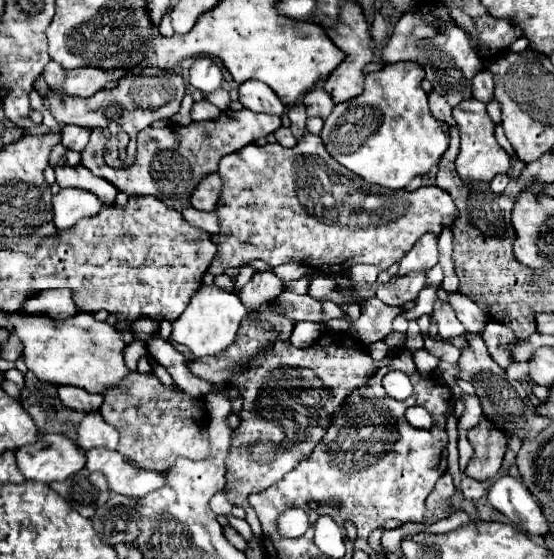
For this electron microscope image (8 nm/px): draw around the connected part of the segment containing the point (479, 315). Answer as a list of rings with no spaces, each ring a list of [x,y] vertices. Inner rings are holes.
[[[451,294],[449,304],[453,306],[459,322],[465,326],[469,334],[481,334],[489,322],[489,316],[485,310],[481,310],[473,300],[461,294]]]

